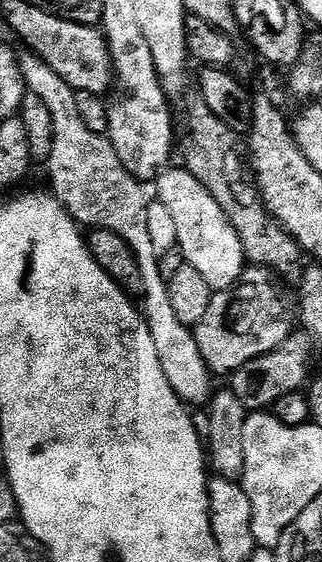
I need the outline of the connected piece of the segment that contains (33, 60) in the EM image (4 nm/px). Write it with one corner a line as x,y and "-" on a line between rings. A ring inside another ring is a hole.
32,53
21,55
19,66
26,92
39,97
39,101
43,101
43,105
47,105
47,110
51,113
54,137
47,170
49,183
53,186
53,198
60,201
73,222
82,228
110,231
127,243
137,258
139,273
143,277
143,318
149,327
159,365
163,367
163,377
167,377
167,385
171,385
171,389
186,405
208,404
214,390
214,380
199,353
192,330
183,321
179,321
179,317
175,317
175,309
171,309
169,284
159,273
159,257
155,253
155,247
151,245
151,233
147,233
150,200
145,199
145,191
141,188
144,186
121,164
108,138
91,133
91,129
83,125
83,117
79,117
77,92
71,85
67,85
67,81
63,81
63,77
59,77

